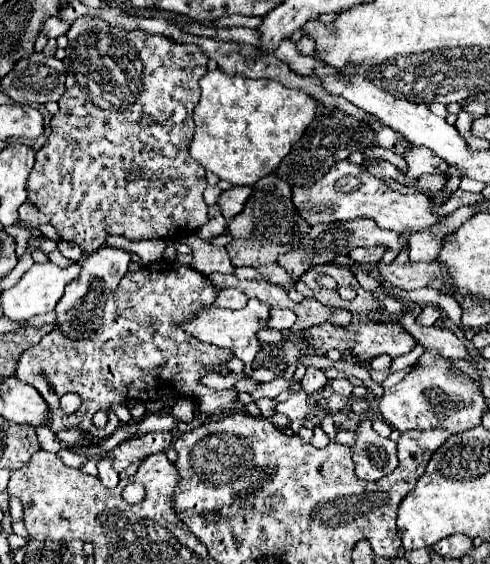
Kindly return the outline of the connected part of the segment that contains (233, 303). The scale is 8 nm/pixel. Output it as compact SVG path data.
M221 290L215 298L215 306L221 306L221 308L231 308L231 310L237 310L241 306L245 306L247 298L243 294L239 294L237 290Z

